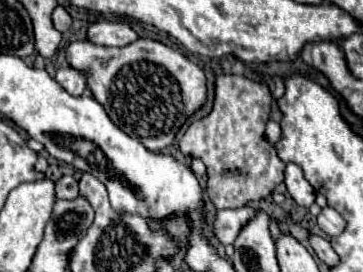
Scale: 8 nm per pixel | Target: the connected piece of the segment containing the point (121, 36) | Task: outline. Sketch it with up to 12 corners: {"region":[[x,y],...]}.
{"region":[[101,21],[87,39],[97,45],[123,47],[139,39],[129,23]]}

